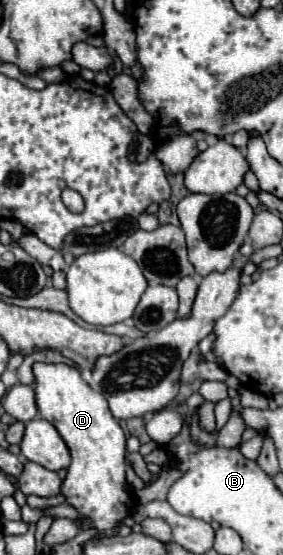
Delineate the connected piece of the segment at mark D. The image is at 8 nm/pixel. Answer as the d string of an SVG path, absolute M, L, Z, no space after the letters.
M34 364L34 392L38 414L52 422L70 448L72 464L68 476L62 484L62 494L70 506L80 510L86 518L78 520L82 528L90 524L96 526L106 538L106 534L116 534L118 522L132 510L132 496L126 488L126 436L120 424L108 410L108 402L102 394L94 392L78 368L68 364Z

